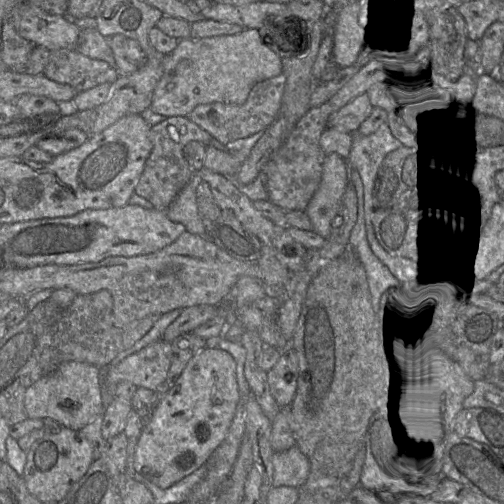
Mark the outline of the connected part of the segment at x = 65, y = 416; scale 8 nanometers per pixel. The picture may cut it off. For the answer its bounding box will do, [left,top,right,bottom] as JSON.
[23,362,106,432]

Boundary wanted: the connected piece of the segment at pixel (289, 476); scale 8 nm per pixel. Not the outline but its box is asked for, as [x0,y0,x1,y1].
[272,447,310,489]

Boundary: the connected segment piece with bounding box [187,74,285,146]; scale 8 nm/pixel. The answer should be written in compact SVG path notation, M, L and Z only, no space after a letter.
M281 74L255 85L241 105L201 104L195 107L187 118L224 146L251 136L261 136L281 113L284 88L285 82Z

